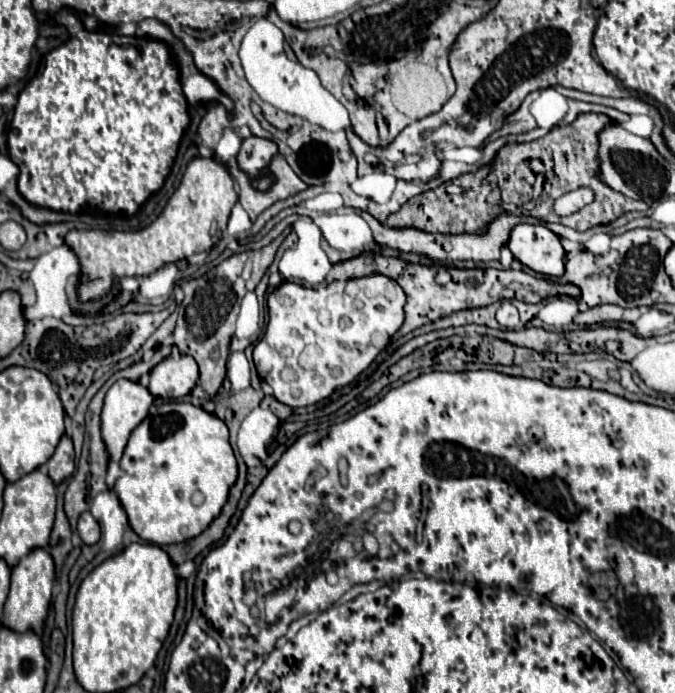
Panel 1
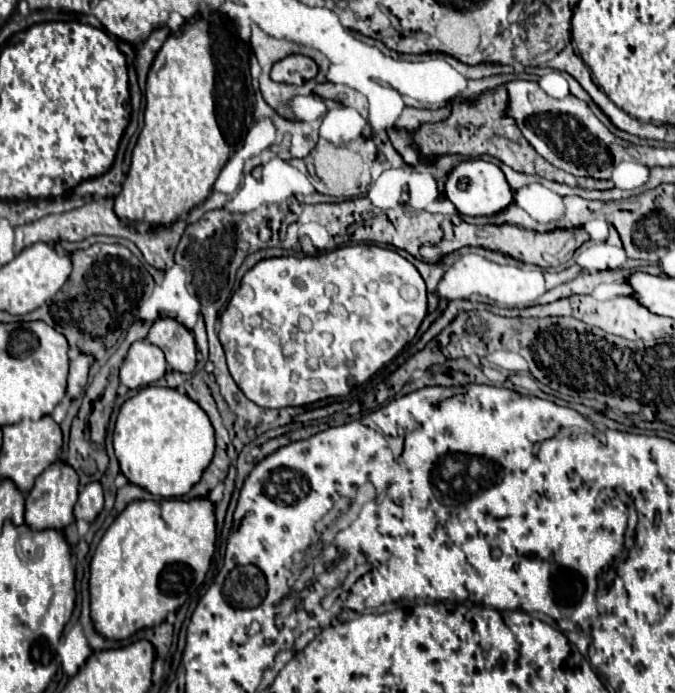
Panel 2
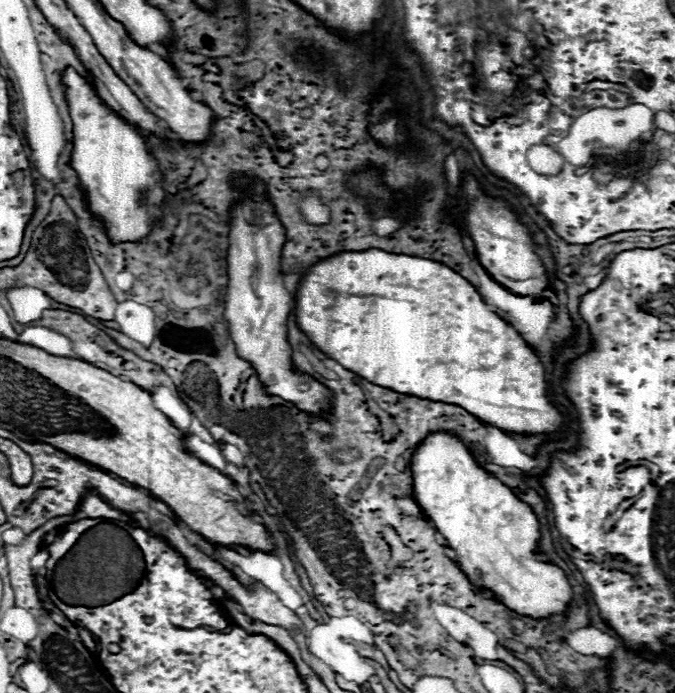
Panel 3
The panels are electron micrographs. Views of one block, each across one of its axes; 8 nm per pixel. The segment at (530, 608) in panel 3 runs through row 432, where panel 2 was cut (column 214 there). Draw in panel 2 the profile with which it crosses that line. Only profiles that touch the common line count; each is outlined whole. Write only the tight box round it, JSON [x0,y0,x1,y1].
[114,386,214,498]

